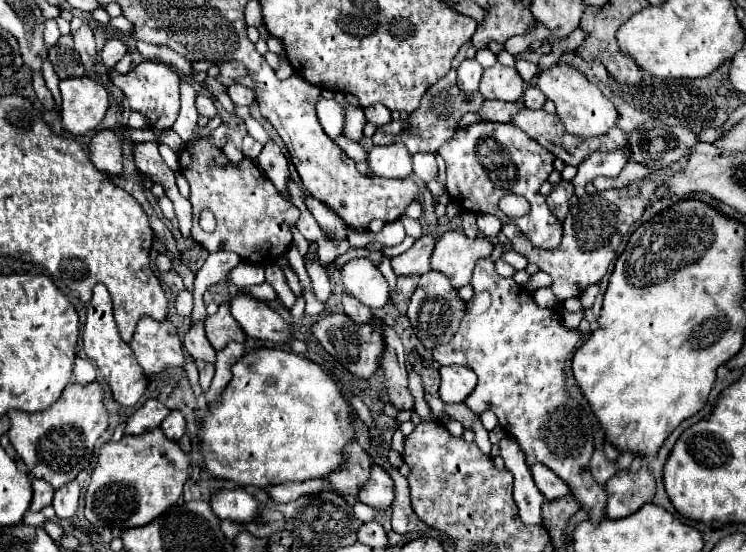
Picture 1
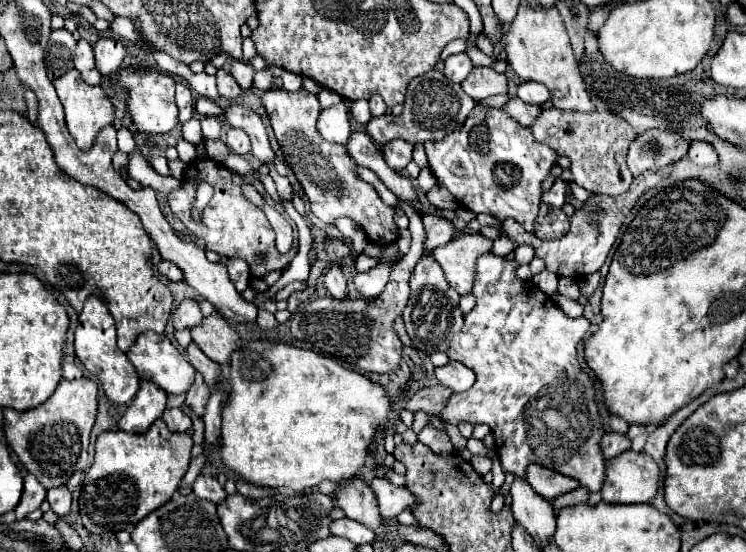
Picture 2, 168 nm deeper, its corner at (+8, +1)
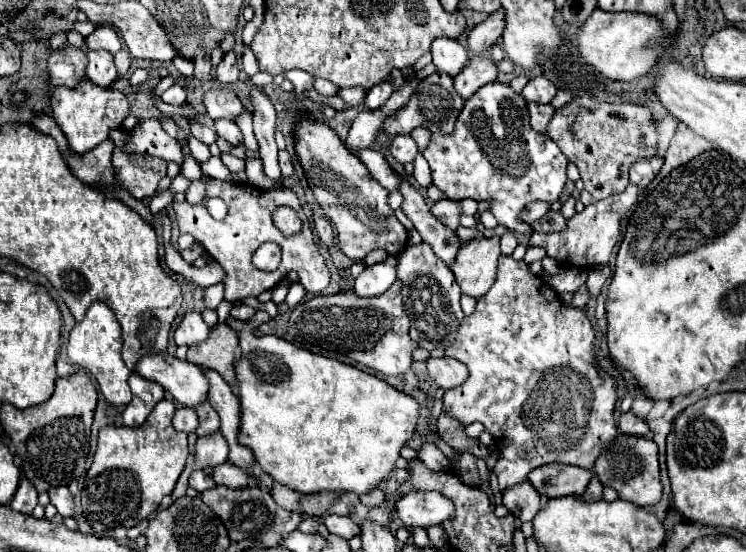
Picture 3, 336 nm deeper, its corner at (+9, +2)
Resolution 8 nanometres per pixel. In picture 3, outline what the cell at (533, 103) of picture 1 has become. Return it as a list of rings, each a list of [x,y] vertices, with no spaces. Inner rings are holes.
[[[544,75],[532,77],[522,91],[522,97],[534,103],[550,103],[554,95],[556,95],[556,87]]]

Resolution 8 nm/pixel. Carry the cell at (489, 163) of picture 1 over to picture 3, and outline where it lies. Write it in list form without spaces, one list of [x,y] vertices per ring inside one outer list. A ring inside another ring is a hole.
[[[490,83],[478,89],[470,99],[466,99],[466,107],[462,115],[458,115],[458,123],[452,135],[432,135],[430,145],[422,151],[424,159],[432,169],[432,183],[448,197],[448,199],[474,199],[486,201],[490,205],[490,213],[496,217],[498,225],[508,227],[516,233],[532,235],[532,227],[520,219],[522,209],[536,199],[544,199],[548,203],[556,201],[566,183],[566,155],[558,149],[558,145],[544,133],[538,133],[530,127],[530,119],[526,115],[526,101],[522,95],[514,93],[506,83]]]

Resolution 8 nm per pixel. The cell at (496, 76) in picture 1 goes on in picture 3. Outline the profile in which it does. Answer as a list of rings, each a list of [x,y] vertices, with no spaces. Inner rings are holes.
[[[474,55],[470,63],[466,65],[466,71],[462,75],[454,77],[454,89],[458,95],[464,95],[464,99],[472,97],[480,87],[494,83],[498,79],[498,69],[492,59],[488,57],[478,57]]]

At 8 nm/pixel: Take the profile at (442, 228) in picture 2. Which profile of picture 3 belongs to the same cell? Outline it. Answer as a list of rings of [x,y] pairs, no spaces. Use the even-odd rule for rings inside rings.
[[[440,199],[438,203],[434,203],[432,207],[432,215],[446,227],[450,229],[456,229],[460,223],[458,223],[458,217],[460,217],[460,207],[456,201],[450,201],[450,199]]]

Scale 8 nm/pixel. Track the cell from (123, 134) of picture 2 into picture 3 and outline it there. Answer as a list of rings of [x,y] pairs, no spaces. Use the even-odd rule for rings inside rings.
[[[82,79],[76,87],[56,87],[52,91],[52,109],[54,109],[54,121],[64,131],[70,149],[78,155],[94,149],[98,143],[106,141],[112,129],[118,129],[122,121],[130,113],[128,99],[118,89],[102,89],[88,79]]]

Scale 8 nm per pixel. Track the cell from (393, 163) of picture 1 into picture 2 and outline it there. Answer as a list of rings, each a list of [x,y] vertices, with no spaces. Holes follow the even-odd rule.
[[[391,140],[383,146],[383,156],[387,164],[397,172],[403,170],[411,162],[411,152],[413,152],[413,146],[403,140]]]

